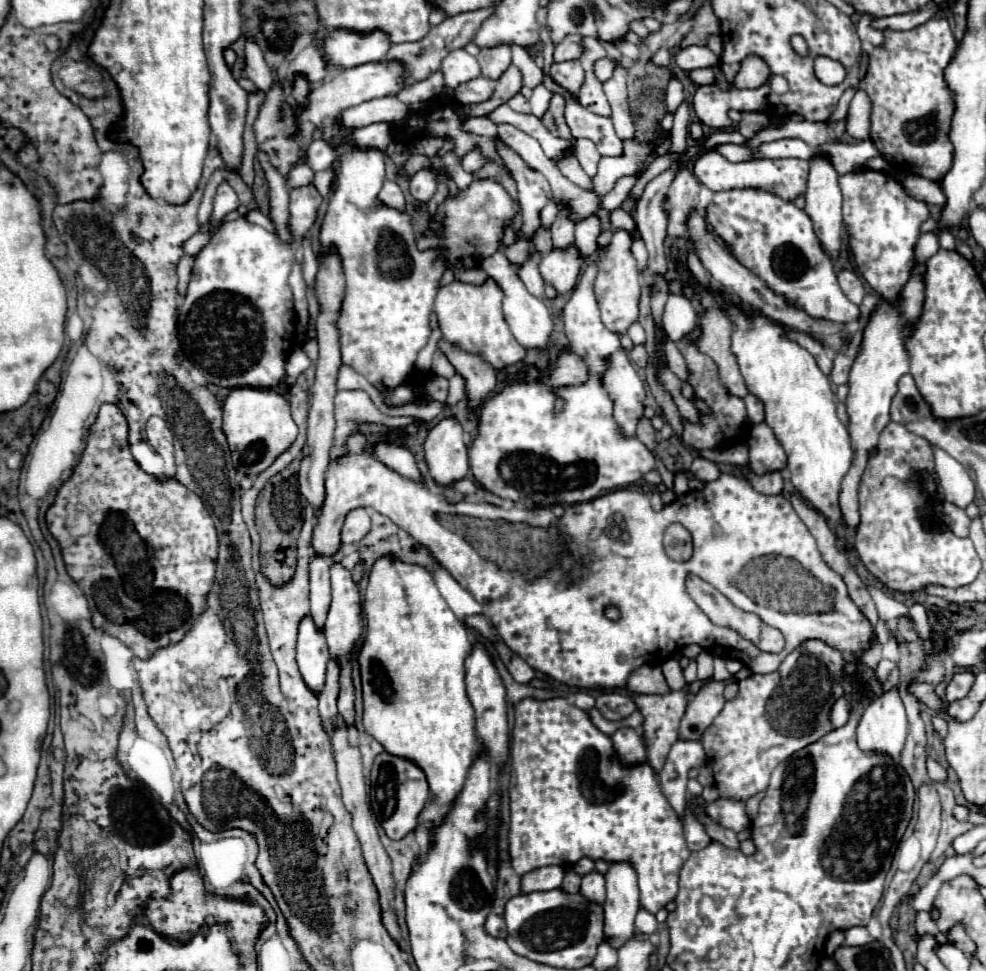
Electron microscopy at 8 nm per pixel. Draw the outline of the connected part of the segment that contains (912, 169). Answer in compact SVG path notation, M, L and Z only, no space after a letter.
M933 17L911 31L885 31L885 45L875 47L867 69L867 95L873 103L871 141L895 169L929 181L941 181L953 163L949 141L953 97L943 71L957 49L945 17Z

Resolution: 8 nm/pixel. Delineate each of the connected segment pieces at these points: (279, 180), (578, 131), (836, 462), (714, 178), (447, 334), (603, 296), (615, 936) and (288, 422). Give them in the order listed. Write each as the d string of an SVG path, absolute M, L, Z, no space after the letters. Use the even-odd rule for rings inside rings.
M265 151L257 153L257 161L261 163L269 183L269 217L275 229L281 233L283 241L291 241L289 227L287 227L289 225L289 189L285 185L285 177L279 175L279 171L275 171Z
M545 75L543 83L549 91L553 89L555 93L561 93L567 99L565 119L567 119L567 125L569 125L575 139L579 139L579 137L591 139L601 155L621 155L623 153L621 139L617 137L609 117L599 117L595 113L589 113L567 91L563 91L563 87L559 87L549 75Z
M731 305L727 317L733 321L733 353L737 357L741 375L749 387L749 393L759 397L765 403L765 423L773 429L777 441L783 445L787 453L787 469L791 473L793 487L825 517L831 519L835 525L843 525L843 515L839 509L839 491L841 481L847 475L851 461L853 461L853 447L851 437L845 425L837 417L833 391L829 385L827 375L819 371L811 353L799 347L795 341L783 337L785 327L767 319L765 315L747 313L739 305Z
M701 151L693 163L695 177L711 191L735 189L735 187L757 187L769 193L775 193L787 201L795 201L807 187L809 163L801 159L757 159L747 163L731 163L717 151Z
M487 279L485 285L481 287L461 283L461 281L453 281L445 285L435 297L435 313L437 313L437 321L443 337L465 351L483 355L495 369L511 367L523 361L527 351L511 335L503 319L501 301L503 301L503 293L493 279Z
M617 229L613 233L613 239L607 247L607 251L599 257L599 273L595 279L595 297L601 309L601 321L603 325L613 331L613 333L627 333L627 327L637 321L639 315L639 271L637 271L637 261L631 253L631 233L625 229Z
M611 863L607 875L607 899L603 903L605 941L619 949L635 935L635 915L639 911L637 873L629 863Z
M239 387L231 389L223 401L223 433L231 449L233 467L245 475L263 473L297 437L297 425L291 419L289 403L275 389L251 389Z

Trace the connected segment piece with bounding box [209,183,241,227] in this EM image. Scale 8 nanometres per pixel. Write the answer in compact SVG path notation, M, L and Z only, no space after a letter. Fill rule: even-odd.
M221 183L221 185L217 187L217 195L215 195L215 201L213 201L213 213L211 213L211 217L209 217L209 225L211 225L211 227L221 225L223 217L225 217L227 213L235 211L235 209L239 207L239 203L241 203L241 201L239 201L237 193L233 191L233 187L231 187L229 183Z

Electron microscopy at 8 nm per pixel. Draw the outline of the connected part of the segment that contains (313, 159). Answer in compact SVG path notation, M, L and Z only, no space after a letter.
M317 139L317 141L313 141L313 143L309 145L307 157L309 157L307 163L309 163L309 167L311 167L313 171L325 171L325 169L331 167L331 163L333 163L333 159L335 159L335 153L333 153L333 149L329 147L327 141Z

